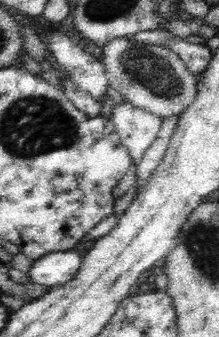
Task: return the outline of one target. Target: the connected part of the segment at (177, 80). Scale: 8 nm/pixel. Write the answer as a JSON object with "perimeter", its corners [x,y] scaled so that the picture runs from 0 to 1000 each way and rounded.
{"perimeter":[[[580,113],[553,122],[521,122],[502,139],[470,139],[466,181],[479,187],[489,246],[507,261],[525,261],[566,288],[571,303],[662,326],[662,332],[717,341],[799,344],[822,338],[881,303],[904,276],[904,240],[849,190],[817,172],[808,157],[763,139],[708,131],[662,131],[635,125],[626,134],[607,119]]]}

